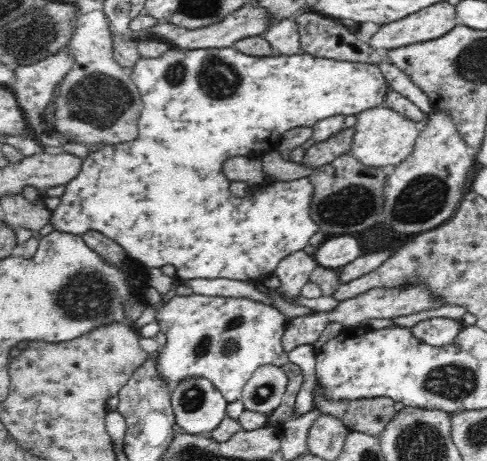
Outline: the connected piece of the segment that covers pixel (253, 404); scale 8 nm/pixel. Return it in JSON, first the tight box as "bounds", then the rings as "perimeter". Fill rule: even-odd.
{"bounds":[242,366,289,415],"perimeter":[[[260,366],[248,379],[242,392],[245,410],[270,415],[282,404],[289,379],[281,367]]]}

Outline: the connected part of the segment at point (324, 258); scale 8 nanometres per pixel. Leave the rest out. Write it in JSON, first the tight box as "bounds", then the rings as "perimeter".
{"bounds":[314,235,362,270],"perimeter":[[[352,235],[328,236],[317,247],[314,259],[317,265],[323,268],[340,270],[362,256],[360,242]]]}

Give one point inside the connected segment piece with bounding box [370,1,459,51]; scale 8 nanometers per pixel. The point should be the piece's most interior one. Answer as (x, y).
(434, 22)

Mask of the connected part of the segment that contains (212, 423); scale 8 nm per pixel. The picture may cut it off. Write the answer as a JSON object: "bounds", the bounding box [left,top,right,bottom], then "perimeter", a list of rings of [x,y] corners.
{"bounds":[171,378,229,434],"perimeter":[[[204,378],[180,382],[171,391],[171,405],[175,423],[190,434],[212,432],[227,417],[229,402]]]}

